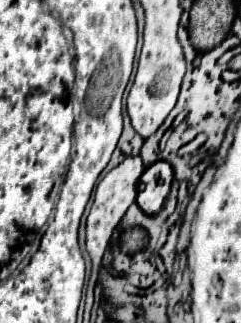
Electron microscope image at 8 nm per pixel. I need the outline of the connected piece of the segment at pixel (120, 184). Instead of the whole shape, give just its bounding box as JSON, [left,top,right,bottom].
[87,155,145,273]

